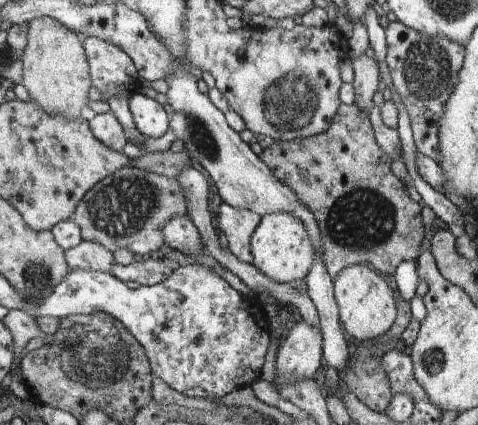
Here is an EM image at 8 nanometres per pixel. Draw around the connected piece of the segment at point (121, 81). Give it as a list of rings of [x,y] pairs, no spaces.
[[[88,36],[85,51],[92,65],[92,82],[99,89],[102,101],[113,95],[130,98],[139,94],[143,82],[138,77],[137,68],[131,58],[115,43]]]

